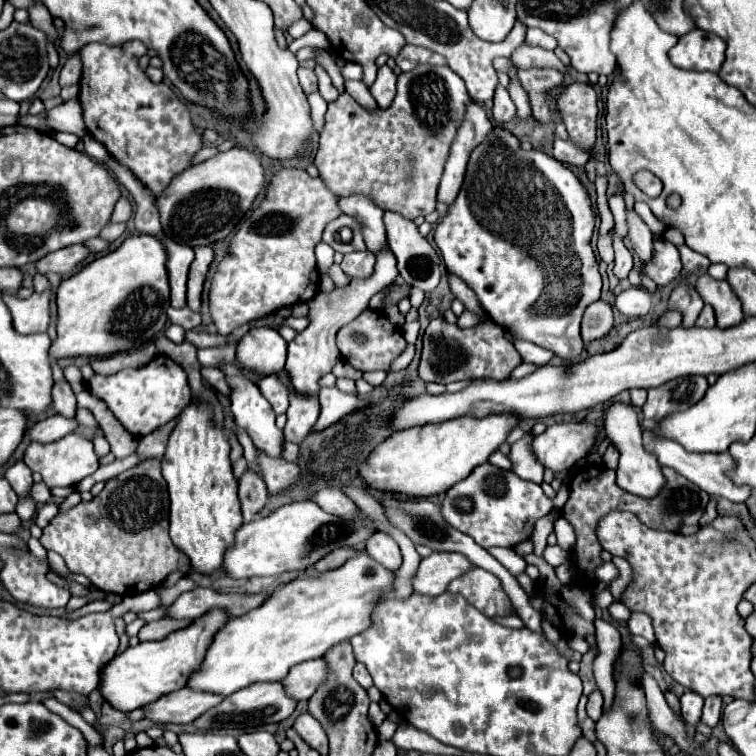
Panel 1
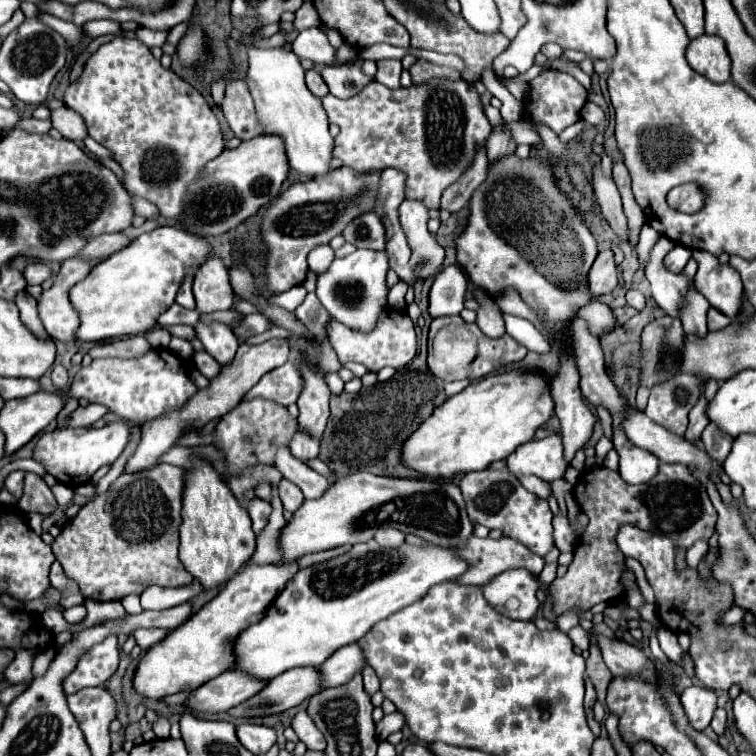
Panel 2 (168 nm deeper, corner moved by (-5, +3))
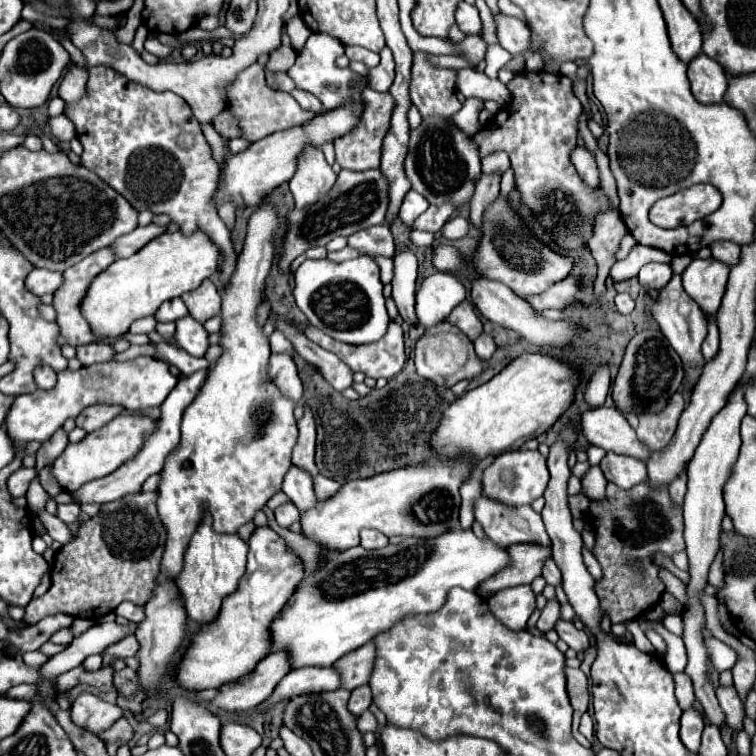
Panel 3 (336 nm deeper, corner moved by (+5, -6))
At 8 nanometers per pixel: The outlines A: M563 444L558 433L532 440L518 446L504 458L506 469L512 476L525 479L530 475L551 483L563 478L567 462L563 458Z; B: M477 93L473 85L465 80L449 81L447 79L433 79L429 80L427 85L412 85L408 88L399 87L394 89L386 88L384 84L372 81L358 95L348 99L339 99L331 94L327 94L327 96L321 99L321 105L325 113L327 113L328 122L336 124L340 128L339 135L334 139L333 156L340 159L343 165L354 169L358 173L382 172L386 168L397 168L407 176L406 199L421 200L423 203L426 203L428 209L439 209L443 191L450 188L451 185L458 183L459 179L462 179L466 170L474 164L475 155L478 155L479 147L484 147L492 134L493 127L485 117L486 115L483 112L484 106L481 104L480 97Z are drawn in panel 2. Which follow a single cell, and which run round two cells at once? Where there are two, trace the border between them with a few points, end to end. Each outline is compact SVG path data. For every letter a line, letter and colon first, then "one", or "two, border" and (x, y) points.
A: one
B: one

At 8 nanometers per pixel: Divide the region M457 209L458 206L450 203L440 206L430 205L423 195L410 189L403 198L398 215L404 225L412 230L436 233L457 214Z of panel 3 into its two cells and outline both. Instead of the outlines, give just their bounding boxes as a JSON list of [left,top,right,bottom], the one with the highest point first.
[[398,189,430,228],[412,204,458,233]]

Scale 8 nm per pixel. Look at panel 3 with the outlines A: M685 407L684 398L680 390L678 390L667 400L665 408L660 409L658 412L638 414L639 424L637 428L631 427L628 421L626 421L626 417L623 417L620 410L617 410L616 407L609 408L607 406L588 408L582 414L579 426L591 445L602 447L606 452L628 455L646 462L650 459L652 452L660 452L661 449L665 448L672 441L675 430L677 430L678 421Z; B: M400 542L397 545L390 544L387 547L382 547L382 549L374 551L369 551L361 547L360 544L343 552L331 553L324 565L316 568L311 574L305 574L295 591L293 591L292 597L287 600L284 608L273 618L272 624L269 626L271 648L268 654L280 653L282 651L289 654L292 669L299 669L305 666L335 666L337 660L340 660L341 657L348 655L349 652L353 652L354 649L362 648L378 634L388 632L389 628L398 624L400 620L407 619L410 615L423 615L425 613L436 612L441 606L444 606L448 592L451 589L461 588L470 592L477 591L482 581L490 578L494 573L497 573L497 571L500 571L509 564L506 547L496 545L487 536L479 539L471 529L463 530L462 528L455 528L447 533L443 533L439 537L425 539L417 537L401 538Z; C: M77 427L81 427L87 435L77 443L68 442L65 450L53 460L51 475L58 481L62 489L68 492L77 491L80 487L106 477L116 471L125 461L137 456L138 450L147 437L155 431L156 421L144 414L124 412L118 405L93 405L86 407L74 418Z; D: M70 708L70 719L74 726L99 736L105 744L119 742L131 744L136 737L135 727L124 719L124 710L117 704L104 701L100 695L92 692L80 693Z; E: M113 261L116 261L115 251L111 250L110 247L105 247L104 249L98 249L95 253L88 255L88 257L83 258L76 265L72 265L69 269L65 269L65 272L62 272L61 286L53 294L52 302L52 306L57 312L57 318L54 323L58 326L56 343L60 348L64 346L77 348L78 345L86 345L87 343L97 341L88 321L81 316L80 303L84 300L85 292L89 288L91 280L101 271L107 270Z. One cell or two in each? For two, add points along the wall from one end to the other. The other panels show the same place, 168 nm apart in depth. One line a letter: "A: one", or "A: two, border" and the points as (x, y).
A: two, border (636, 428), (637, 438), (651, 452)
B: one
C: two, border (123, 411), (105, 423), (87, 433)
D: two, border (123, 716), (110, 726), (97, 735)
E: one

